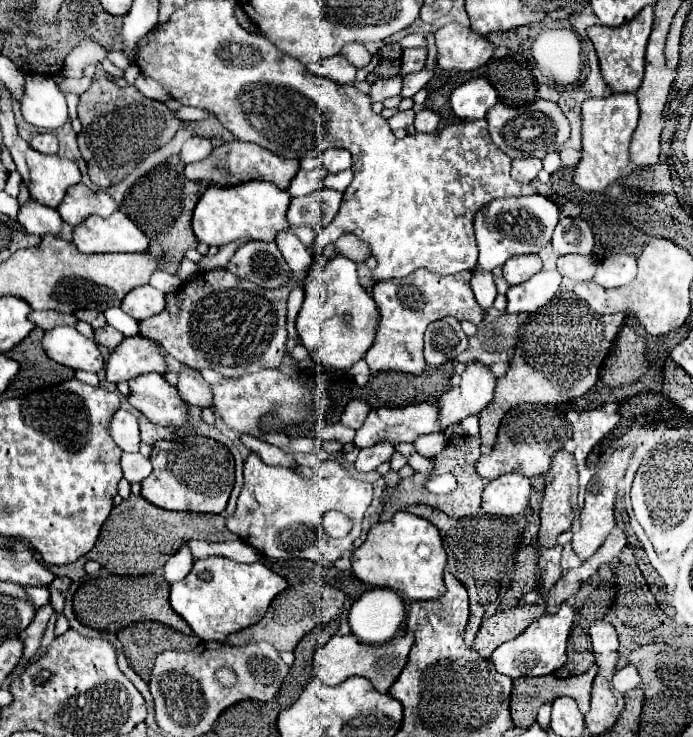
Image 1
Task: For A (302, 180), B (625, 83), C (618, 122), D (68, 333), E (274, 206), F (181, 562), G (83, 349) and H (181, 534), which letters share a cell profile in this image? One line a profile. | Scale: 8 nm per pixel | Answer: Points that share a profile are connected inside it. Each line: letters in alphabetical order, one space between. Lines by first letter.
A
B
C
D G
E
F
H

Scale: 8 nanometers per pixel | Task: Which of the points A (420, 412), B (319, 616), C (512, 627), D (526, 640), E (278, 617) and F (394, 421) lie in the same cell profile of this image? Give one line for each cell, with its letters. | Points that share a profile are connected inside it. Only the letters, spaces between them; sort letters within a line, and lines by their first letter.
A F
B E
C
D

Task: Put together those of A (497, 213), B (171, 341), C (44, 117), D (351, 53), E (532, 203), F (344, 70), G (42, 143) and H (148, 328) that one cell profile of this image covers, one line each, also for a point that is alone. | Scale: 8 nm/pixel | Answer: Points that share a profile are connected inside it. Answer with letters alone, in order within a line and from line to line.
A E
B H
C
D
F
G

